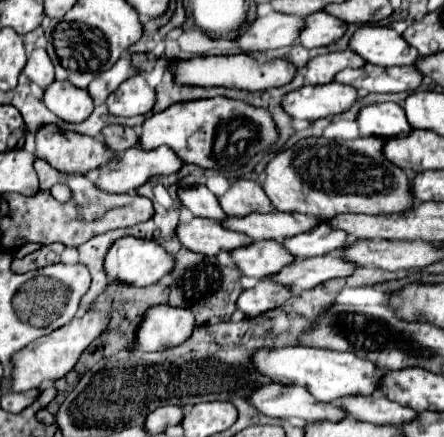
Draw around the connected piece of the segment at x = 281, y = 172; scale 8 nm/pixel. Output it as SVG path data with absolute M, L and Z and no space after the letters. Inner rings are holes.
M304 138L294 148L276 152L264 168L264 192L280 212L300 212L330 218L340 212L394 214L414 206L406 194L406 174L382 158L382 138L328 140Z

